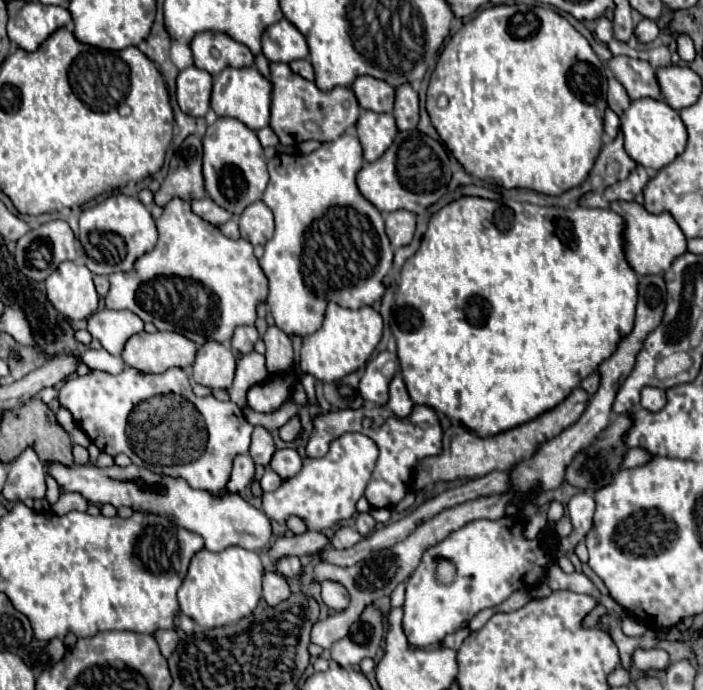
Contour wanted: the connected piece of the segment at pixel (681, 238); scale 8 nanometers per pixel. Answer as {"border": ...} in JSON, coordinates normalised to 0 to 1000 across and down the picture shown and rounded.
{"border":[[[872,293],[869,304],[878,307],[881,313],[886,313],[892,330],[889,330],[889,368],[892,368],[892,380],[898,383],[898,388],[912,397],[943,397],[952,383],[957,383],[957,377],[963,371],[969,371],[972,365],[977,365],[977,348],[974,339],[969,336],[966,325],[960,322],[960,316],[952,307],[940,307],[940,310],[926,310],[920,307],[909,293]]]}

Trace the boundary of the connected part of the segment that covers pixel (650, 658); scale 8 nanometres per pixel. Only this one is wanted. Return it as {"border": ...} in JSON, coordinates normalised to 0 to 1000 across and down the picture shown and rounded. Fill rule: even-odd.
{"border":[[[906,939],[900,948],[903,957],[903,968],[915,971],[915,974],[926,974],[926,971],[943,971],[952,962],[952,948],[940,939]]]}

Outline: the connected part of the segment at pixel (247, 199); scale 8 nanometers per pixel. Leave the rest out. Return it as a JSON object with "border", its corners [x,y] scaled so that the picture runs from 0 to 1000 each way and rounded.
{"border":[[[309,171],[289,197],[289,255],[294,281],[334,313],[340,313],[354,296],[371,290],[383,255],[366,194],[337,171]]]}

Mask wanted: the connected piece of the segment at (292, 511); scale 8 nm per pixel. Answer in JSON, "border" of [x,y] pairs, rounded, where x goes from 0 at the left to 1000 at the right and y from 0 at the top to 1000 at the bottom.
{"border":[[[488,629],[485,635],[474,638],[459,664],[434,664],[431,681],[422,690],[405,696],[391,713],[374,713],[371,736],[397,759],[408,759],[411,748],[422,748],[437,759],[440,768],[471,765],[508,742],[505,730],[519,713],[536,661],[539,652],[528,635],[516,629]]]}

